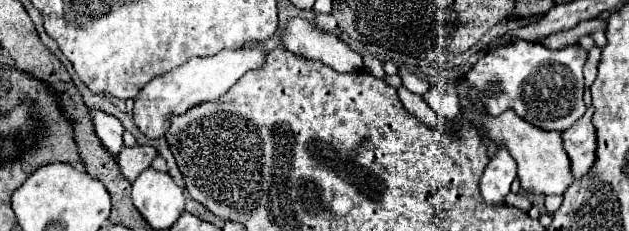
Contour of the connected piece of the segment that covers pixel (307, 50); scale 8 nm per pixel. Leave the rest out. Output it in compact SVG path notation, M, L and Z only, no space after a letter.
M291 17L279 33L285 49L307 59L319 59L337 73L349 73L363 67L363 59L341 37L317 29L303 17Z

